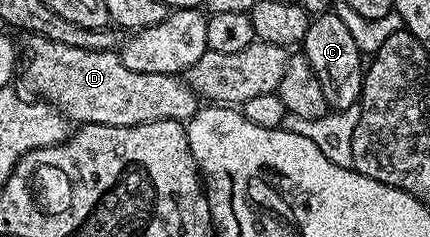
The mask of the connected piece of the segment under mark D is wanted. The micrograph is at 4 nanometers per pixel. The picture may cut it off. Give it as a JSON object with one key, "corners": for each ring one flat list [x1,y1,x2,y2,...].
{"corners":[[28,36,27,77,39,88,38,96,50,103,75,123,85,125,140,125,150,121,190,121,200,108,200,98,187,86,182,76,162,73,131,73,122,56,115,51,89,51,85,47,69,47,66,43,53,43,53,39]]}

